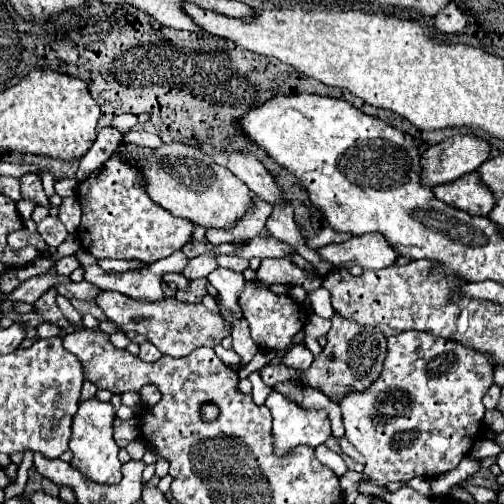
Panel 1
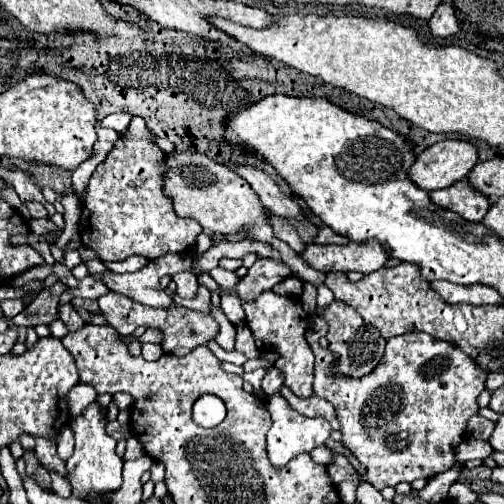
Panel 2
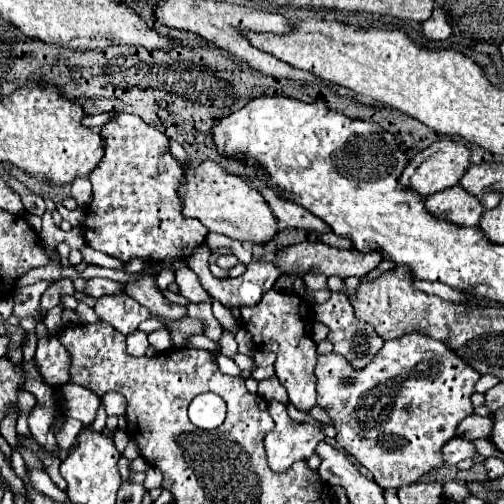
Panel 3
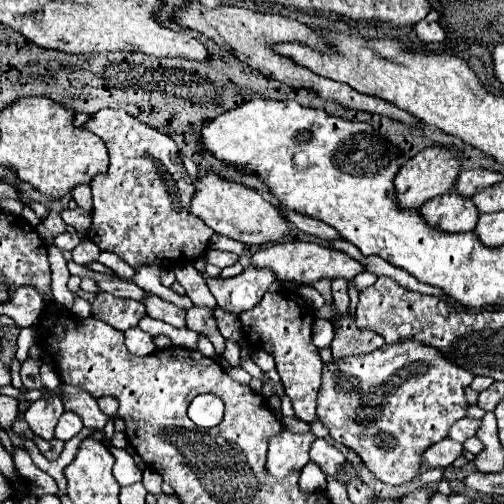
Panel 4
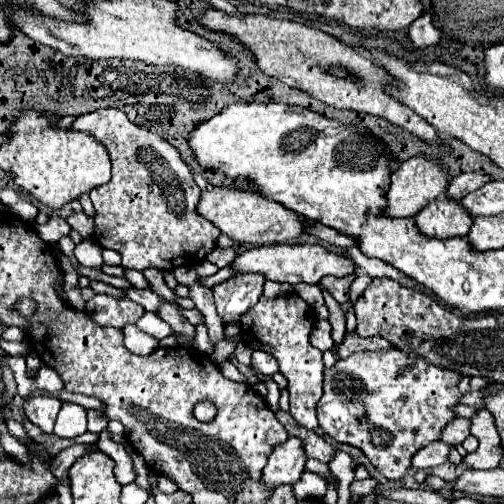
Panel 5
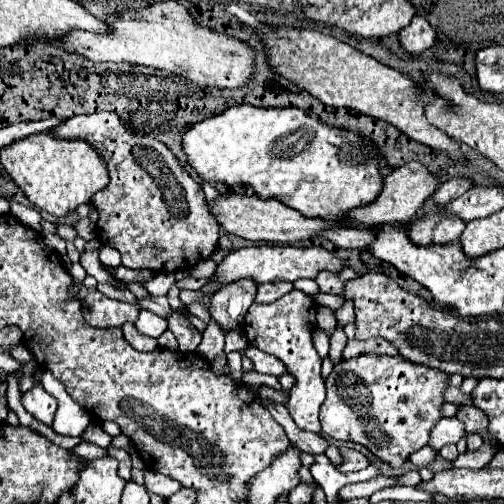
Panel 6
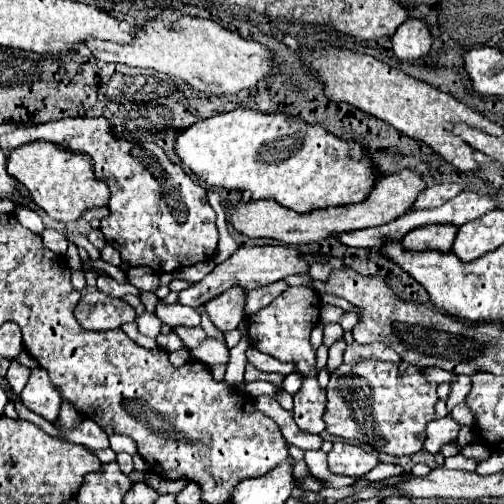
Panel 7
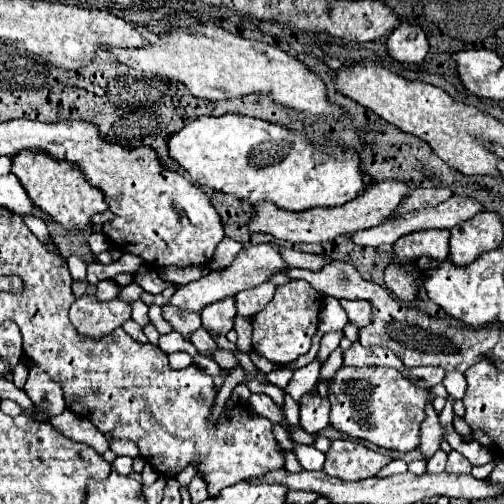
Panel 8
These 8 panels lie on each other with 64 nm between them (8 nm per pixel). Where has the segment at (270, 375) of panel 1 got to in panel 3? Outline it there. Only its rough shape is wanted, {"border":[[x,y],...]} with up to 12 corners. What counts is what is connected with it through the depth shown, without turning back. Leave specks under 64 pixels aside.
{"border":[[274,378],[258,384],[266,400],[289,402],[286,389]]}

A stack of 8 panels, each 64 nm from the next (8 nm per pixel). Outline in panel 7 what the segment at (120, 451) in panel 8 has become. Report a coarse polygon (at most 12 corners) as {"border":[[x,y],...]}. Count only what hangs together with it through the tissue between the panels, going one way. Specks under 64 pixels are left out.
{"border":[[110,436],[114,452],[136,454],[136,442],[128,436]]}

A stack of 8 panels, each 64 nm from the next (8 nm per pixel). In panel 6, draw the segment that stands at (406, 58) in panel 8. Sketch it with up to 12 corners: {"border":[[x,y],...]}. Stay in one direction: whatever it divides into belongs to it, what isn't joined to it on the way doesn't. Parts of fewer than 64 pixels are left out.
{"border":[[424,16],[398,32],[402,50],[422,54],[436,32]]}

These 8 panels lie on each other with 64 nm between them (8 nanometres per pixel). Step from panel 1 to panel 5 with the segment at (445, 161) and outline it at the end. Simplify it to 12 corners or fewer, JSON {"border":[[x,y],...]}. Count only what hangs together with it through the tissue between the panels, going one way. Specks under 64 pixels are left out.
{"border":[[406,160],[390,176],[386,218],[412,218],[448,186],[442,168]]}

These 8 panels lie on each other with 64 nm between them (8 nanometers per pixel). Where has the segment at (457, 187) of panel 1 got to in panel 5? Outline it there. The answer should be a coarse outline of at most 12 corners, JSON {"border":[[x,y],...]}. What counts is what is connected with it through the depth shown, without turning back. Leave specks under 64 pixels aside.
{"border":[[432,200],[414,220],[420,234],[466,236],[472,218],[460,202]]}

